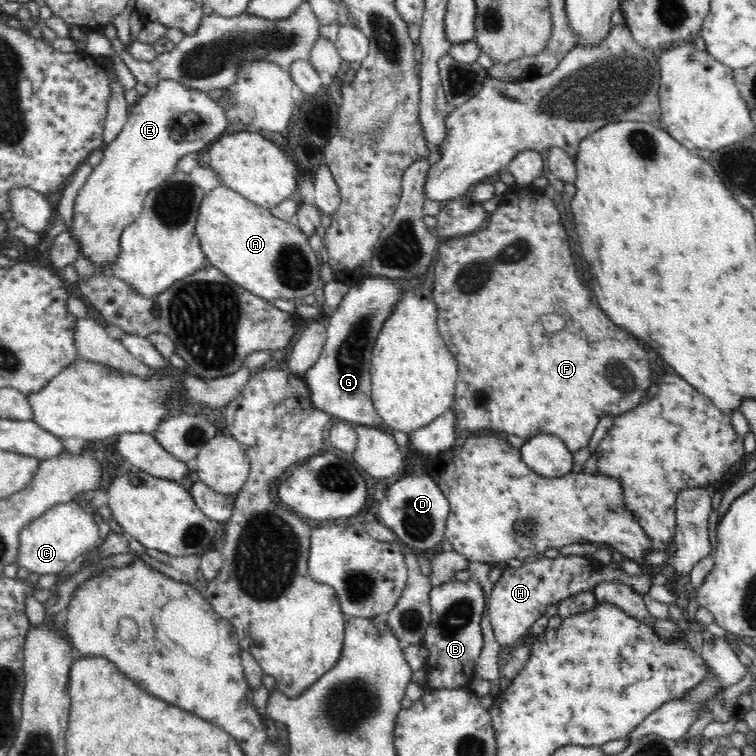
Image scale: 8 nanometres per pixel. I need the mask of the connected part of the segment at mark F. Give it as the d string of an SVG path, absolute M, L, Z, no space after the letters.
M524 185L519 190L510 190L505 194L497 209L488 214L486 228L472 235L449 238L446 242L440 242L438 262L432 269L434 272L433 296L434 301L438 304L438 318L436 318L438 330L458 364L458 380L456 380L454 406L452 406L458 417L457 424L464 430L470 430L475 434L480 431L493 430L493 432L514 434L524 440L530 440L540 433L548 432L562 440L572 454L576 454L580 448L588 447L592 440L592 432L598 426L602 416L608 416L608 414L614 417L620 416L650 398L647 393L656 389L652 379L655 373L644 347L638 344L634 338L630 338L626 332L616 328L610 322L610 318L602 310L598 310L598 302L594 302L594 294L590 294L590 290L586 288L586 284L582 282L582 278L578 274L578 268L572 258L568 234L566 234L561 222L562 218L553 201L554 199L545 196L542 190L536 189L533 185Z

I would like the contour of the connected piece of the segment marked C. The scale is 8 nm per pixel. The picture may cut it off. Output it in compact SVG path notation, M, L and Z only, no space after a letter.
M74 500L57 505L32 520L20 532L20 548L16 563L30 571L33 577L41 574L58 574L68 568L72 562L84 556L83 552L101 546L103 538L100 537L100 528L89 512L87 502Z

